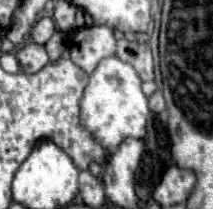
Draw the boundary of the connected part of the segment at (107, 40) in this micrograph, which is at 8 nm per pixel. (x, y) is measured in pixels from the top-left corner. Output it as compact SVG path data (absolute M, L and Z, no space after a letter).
M82 27L68 39L70 59L86 73L92 73L106 57L116 55L116 37L110 27Z

